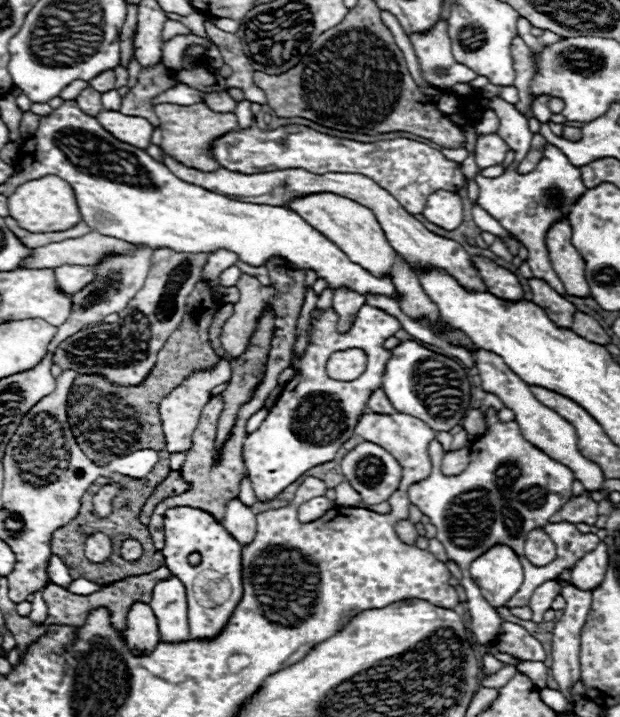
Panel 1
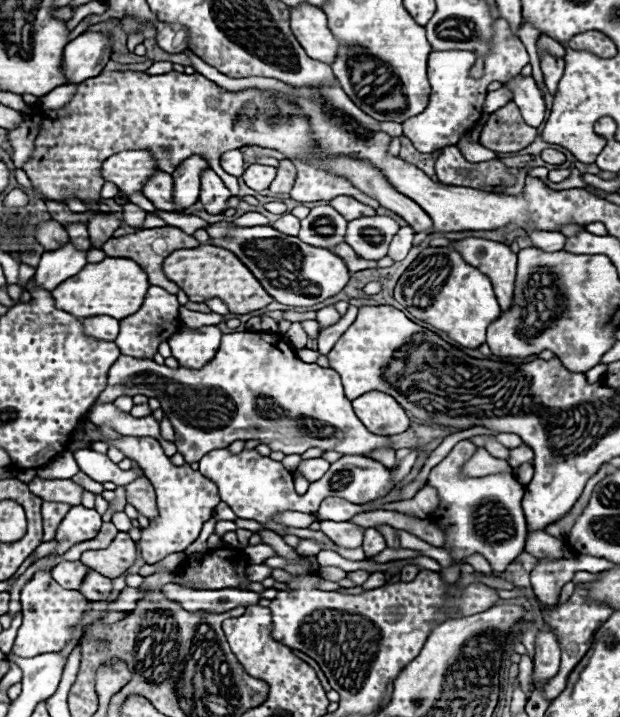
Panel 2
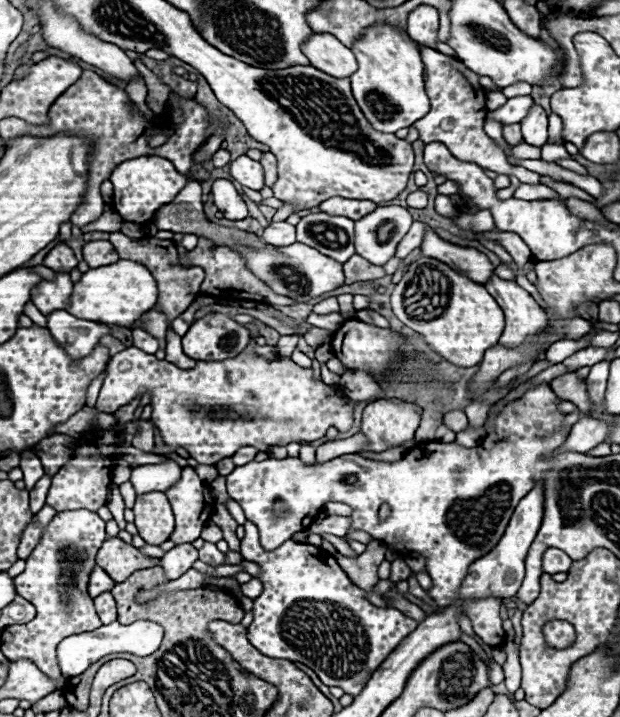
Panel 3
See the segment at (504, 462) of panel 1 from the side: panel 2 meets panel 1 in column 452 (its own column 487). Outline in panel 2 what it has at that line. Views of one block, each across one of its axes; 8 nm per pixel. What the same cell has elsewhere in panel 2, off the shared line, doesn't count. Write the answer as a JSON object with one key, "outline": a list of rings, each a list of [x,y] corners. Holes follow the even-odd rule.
{"outline":[[[462,440],[438,466],[432,468],[430,486],[436,488],[440,504],[430,512],[428,520],[444,532],[442,548],[450,550],[454,564],[464,564],[464,558],[482,554],[490,562],[492,570],[504,572],[508,564],[522,552],[526,540],[526,522],[520,508],[524,486],[520,486],[510,472],[482,478],[462,478],[458,472],[466,460],[468,454],[464,454]]]}

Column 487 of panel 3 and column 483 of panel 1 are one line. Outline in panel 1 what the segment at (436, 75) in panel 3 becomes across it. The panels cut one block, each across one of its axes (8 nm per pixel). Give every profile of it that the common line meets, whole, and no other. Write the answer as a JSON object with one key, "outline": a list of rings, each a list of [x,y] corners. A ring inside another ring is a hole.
{"outline":[[[484,134],[478,136],[478,154],[476,154],[476,164],[480,170],[504,162],[504,154],[508,152],[508,146],[498,134]]]}

